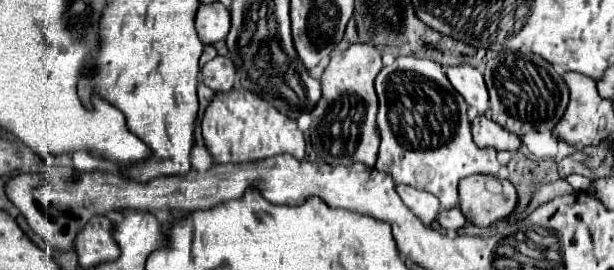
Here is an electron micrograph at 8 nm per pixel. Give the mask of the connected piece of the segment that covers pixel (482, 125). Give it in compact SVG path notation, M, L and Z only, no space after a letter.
M479 114L471 120L471 130L473 130L473 140L477 146L485 148L491 146L495 150L517 150L521 140L519 136L503 130L499 124L495 124L489 116Z

